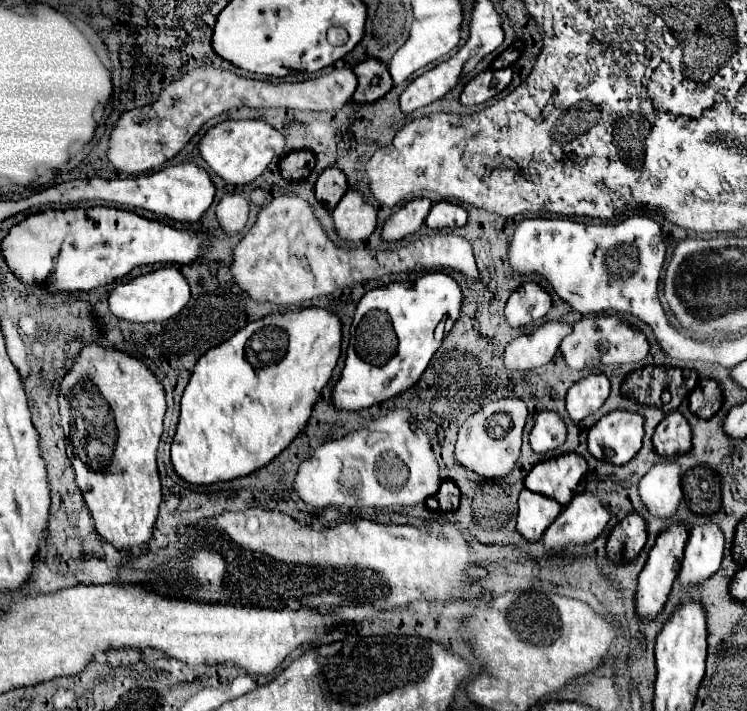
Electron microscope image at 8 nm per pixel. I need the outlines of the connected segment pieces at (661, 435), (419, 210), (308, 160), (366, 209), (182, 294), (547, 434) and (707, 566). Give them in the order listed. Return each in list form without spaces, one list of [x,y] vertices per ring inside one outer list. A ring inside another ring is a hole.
[[[680,412],[666,414],[652,436],[652,446],[656,454],[666,458],[688,452],[692,448],[692,432],[686,418]]]
[[[416,198],[408,204],[404,204],[382,226],[382,240],[396,242],[396,240],[402,240],[402,238],[418,232],[430,212],[430,206],[432,206],[432,202],[428,198]]]
[[[298,150],[284,156],[278,164],[278,170],[286,180],[306,180],[314,168],[314,162],[316,158],[310,150]]]
[[[348,190],[332,212],[336,234],[350,242],[368,240],[376,228],[376,210],[364,202],[362,194]]]
[[[160,268],[142,274],[128,284],[118,284],[108,296],[108,308],[114,316],[128,322],[162,322],[174,318],[190,300],[190,286],[176,268]]]
[[[542,412],[538,414],[534,428],[530,432],[530,446],[538,454],[546,454],[566,440],[566,424],[556,412]]]
[[[702,524],[690,532],[684,548],[680,572],[676,576],[682,588],[692,588],[718,572],[724,552],[724,534],[716,524]]]

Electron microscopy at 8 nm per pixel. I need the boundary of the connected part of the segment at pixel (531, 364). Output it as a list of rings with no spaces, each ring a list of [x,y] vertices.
[[[546,322],[534,332],[518,336],[504,350],[504,366],[518,372],[546,366],[554,358],[562,338],[566,338],[570,332],[570,324]]]

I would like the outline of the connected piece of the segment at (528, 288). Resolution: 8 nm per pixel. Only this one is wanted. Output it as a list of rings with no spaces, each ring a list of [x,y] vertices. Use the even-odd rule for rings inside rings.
[[[528,282],[508,298],[504,316],[512,328],[522,328],[544,318],[550,308],[552,308],[550,294],[538,284]]]

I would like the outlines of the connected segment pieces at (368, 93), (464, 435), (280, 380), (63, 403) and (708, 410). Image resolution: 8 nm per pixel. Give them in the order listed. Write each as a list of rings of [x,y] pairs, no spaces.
[[[366,60],[354,68],[354,74],[358,78],[358,88],[352,96],[354,102],[376,102],[382,98],[390,88],[394,86],[388,66],[380,60]]]
[[[502,398],[486,404],[480,412],[470,416],[460,432],[456,442],[456,460],[470,472],[478,476],[484,474],[508,474],[520,456],[522,446],[522,428],[526,422],[528,410],[520,398]]]
[[[304,308],[304,310],[290,310],[290,312],[284,312],[284,314],[270,314],[270,316],[264,316],[260,320],[254,320],[254,322],[246,324],[242,330],[238,330],[230,340],[222,342],[216,348],[210,348],[196,362],[192,378],[190,378],[190,382],[188,382],[184,394],[182,394],[180,422],[178,422],[178,430],[176,430],[174,442],[172,442],[172,466],[174,466],[176,474],[190,484],[214,484],[214,482],[222,482],[222,480],[234,480],[234,478],[240,478],[240,476],[248,476],[254,470],[266,466],[272,458],[276,458],[298,436],[298,432],[306,426],[310,412],[312,412],[312,406],[314,406],[320,390],[330,380],[332,370],[338,362],[340,340],[342,340],[340,320],[334,312],[324,310],[324,308]]]
[[[92,344],[80,352],[72,370],[62,378],[58,404],[68,458],[76,470],[76,484],[94,518],[98,536],[118,550],[148,544],[162,500],[156,466],[156,448],[162,436],[162,420],[166,412],[162,384],[148,370],[148,366],[144,366],[144,362],[126,356],[124,352]]]
[[[700,380],[698,386],[690,392],[688,408],[698,418],[712,418],[722,406],[722,390],[714,380]]]

